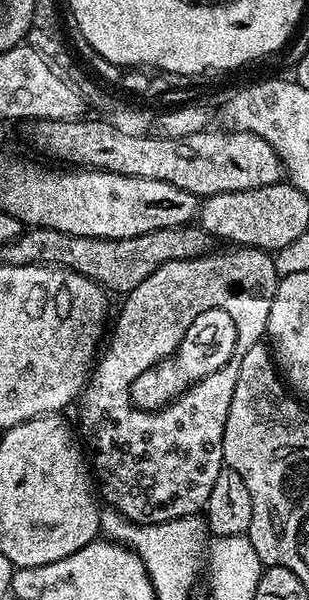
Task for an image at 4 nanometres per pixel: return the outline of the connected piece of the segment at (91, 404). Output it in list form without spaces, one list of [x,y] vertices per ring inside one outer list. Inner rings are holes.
[[[225,247],[222,253],[214,251],[204,257],[163,263],[163,267],[151,271],[151,275],[147,275],[147,279],[143,279],[139,287],[124,294],[122,301],[125,302],[122,303],[121,310],[117,313],[117,322],[113,325],[114,350],[107,350],[105,358],[103,353],[96,362],[87,392],[79,401],[79,433],[91,462],[92,476],[99,486],[100,496],[105,496],[109,500],[108,504],[133,524],[154,525],[180,517],[191,517],[204,510],[211,495],[211,487],[215,487],[215,479],[219,479],[219,471],[225,465],[223,427],[227,427],[231,395],[235,395],[235,383],[239,380],[239,363],[243,363],[243,355],[247,355],[250,347],[255,347],[266,336],[267,315],[271,315],[271,303],[275,299],[278,280],[277,262],[266,250]],[[211,308],[222,308],[229,312],[237,324],[238,339],[231,359],[219,371],[195,383],[176,401],[161,409],[149,412],[133,406],[129,401],[129,365],[146,367],[159,364],[165,357],[171,356],[195,317]]]

